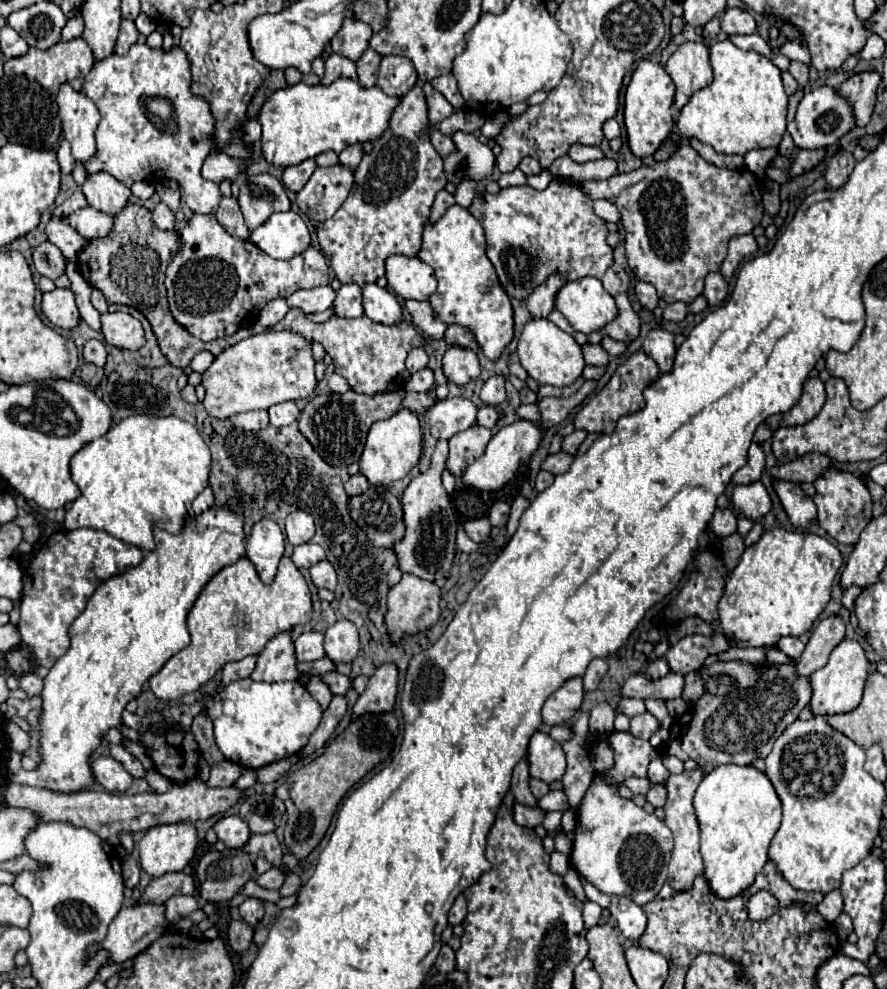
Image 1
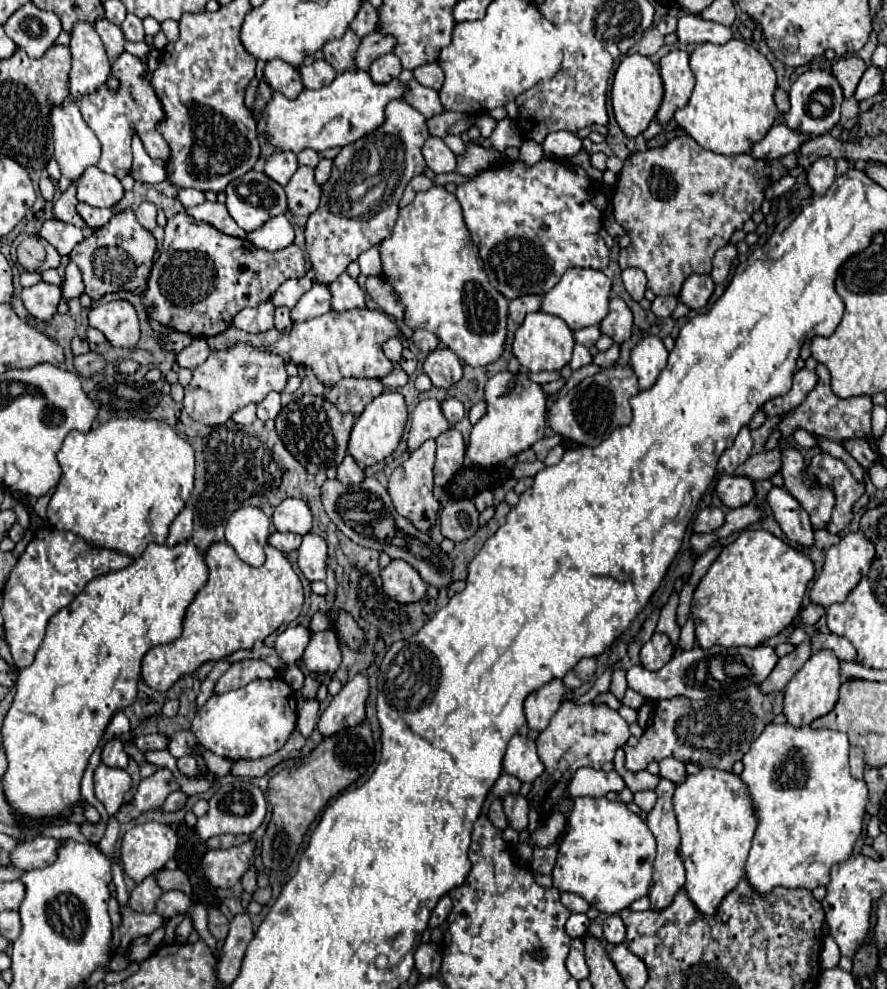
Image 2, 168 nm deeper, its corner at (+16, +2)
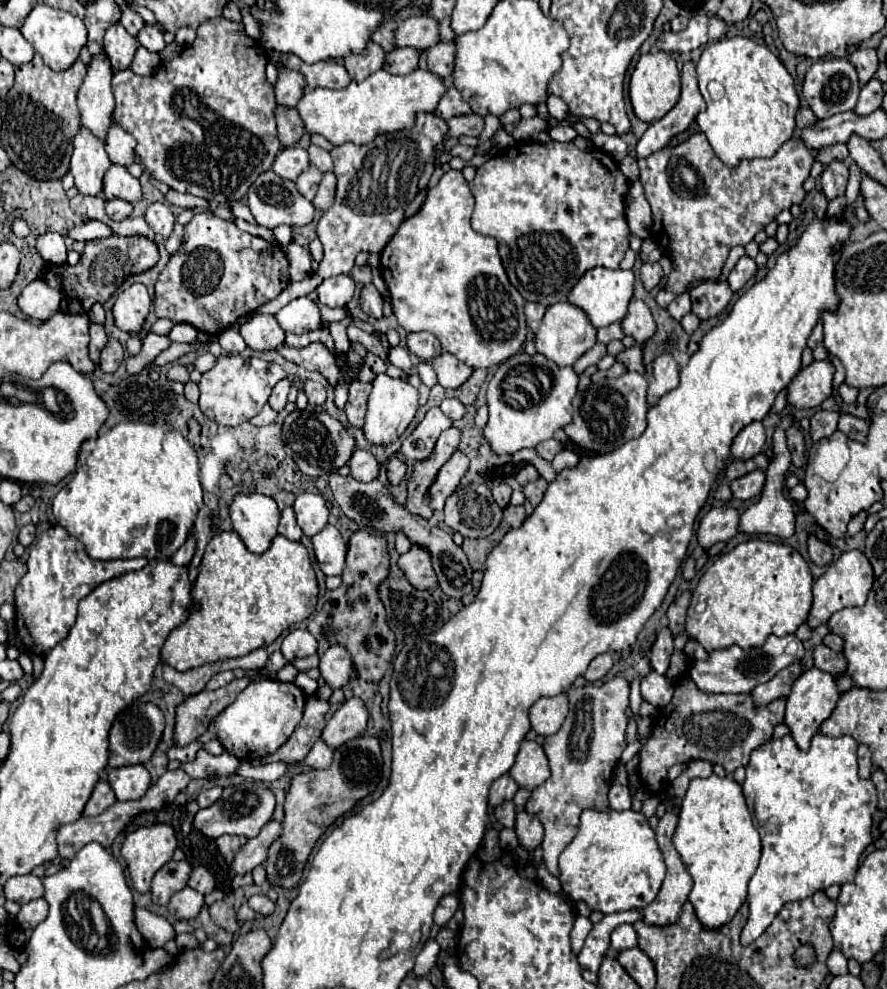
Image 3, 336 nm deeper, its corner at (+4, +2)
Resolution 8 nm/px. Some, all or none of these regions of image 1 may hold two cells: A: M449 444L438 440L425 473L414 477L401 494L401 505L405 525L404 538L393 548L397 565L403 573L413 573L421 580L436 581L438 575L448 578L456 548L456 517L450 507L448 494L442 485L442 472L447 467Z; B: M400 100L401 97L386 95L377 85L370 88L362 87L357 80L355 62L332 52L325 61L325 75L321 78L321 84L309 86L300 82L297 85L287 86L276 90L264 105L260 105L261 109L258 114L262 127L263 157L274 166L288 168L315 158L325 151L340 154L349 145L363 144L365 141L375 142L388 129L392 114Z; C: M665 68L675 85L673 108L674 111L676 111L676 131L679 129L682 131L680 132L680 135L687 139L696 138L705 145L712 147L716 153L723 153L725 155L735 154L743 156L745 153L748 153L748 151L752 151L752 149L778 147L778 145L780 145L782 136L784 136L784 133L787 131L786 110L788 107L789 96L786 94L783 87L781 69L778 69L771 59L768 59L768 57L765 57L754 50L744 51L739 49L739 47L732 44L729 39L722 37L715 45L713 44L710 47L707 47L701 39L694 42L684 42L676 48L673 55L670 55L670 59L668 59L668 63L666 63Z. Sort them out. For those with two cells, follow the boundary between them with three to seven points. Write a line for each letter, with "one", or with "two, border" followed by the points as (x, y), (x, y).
A: one
B: two, border (356, 80), (342, 76), (327, 85), (321, 84)
C: two, border (709, 47), (708, 60), (711, 67), (712, 80), (709, 84), (700, 88), (676, 113)

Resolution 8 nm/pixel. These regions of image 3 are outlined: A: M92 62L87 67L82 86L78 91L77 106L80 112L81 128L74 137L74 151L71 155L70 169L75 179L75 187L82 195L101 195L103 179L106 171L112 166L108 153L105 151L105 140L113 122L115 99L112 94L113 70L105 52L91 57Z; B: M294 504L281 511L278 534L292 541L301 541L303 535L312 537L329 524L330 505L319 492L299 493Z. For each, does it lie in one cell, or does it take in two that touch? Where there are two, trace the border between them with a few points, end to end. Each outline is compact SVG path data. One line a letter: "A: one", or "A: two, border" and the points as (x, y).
A: two, border (81, 127), (84, 126), (104, 142)
B: two, border (291, 507), (293, 508), (296, 522), (304, 534)

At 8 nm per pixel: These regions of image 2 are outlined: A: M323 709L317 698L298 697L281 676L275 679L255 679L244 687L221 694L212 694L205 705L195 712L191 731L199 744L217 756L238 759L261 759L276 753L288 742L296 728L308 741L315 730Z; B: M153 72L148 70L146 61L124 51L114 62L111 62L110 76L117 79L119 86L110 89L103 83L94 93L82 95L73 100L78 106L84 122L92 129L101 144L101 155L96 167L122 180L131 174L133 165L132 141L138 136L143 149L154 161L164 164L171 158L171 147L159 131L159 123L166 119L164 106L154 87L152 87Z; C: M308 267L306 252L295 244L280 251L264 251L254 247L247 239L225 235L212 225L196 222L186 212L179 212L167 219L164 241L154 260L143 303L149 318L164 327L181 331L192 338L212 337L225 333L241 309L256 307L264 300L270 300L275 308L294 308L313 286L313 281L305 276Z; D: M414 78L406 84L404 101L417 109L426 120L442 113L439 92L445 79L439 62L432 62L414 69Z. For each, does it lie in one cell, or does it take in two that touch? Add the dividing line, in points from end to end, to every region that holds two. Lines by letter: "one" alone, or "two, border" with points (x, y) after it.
A: two, border (298, 697), (296, 700), (297, 727)
B: one
C: two, border (305, 276), (289, 278), (269, 299)
D: two, border (413, 78), (426, 86), (438, 92)

